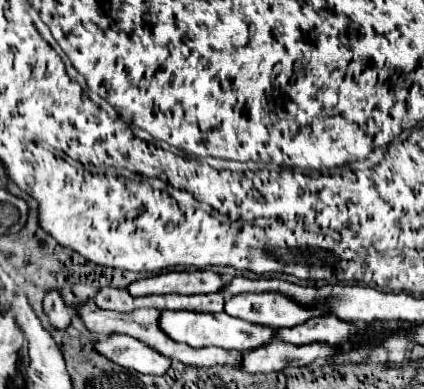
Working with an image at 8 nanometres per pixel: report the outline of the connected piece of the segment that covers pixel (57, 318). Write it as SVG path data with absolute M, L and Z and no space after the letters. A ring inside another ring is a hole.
M49 290L45 294L43 310L45 310L45 314L49 316L49 320L51 320L51 324L55 328L65 330L71 324L71 310L69 310L69 306L63 300L63 296L61 296L59 290Z

